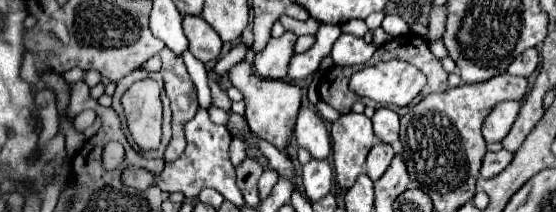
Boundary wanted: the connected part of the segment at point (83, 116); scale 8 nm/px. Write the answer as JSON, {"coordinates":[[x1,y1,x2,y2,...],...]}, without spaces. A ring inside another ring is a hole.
{"coordinates":[[84,110,84,112,80,112,80,114,74,118,74,128,76,128,78,132,84,132,94,120,96,120,94,110]]}

